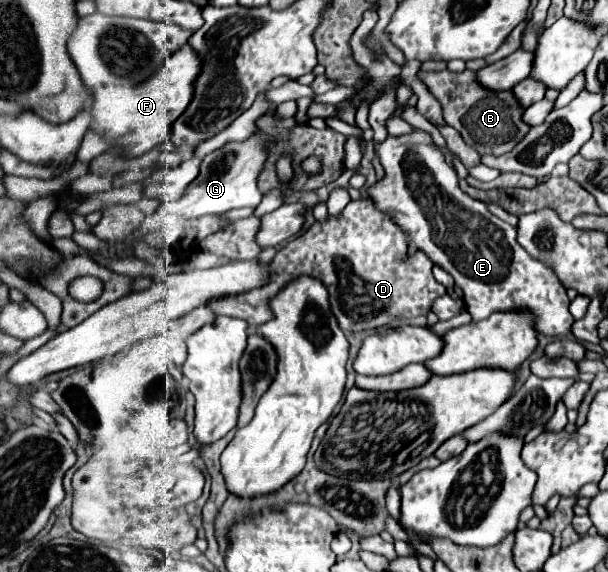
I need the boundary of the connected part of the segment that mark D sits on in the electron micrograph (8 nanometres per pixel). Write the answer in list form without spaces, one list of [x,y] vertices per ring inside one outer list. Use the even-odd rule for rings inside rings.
[[[370,196],[352,200],[338,216],[328,214],[326,222],[314,222],[304,234],[280,248],[268,266],[272,278],[268,278],[264,286],[242,294],[220,296],[210,300],[208,308],[214,314],[246,320],[250,326],[264,324],[272,318],[268,300],[288,280],[308,274],[326,284],[332,312],[344,332],[378,328],[394,318],[426,316],[432,310],[434,300],[446,294],[446,288],[434,280],[434,264],[422,250],[416,250],[414,256],[406,254],[408,240],[406,232],[392,222],[386,212],[380,212]]]

